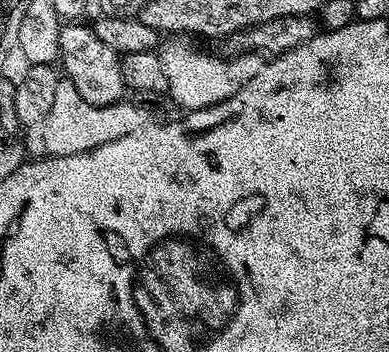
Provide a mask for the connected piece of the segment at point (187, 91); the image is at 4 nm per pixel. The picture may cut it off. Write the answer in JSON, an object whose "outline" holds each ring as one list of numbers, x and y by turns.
{"outline":[[169,38,169,48,161,44,165,49,165,56,169,56,169,60,165,60,163,64,163,74,167,74,167,82,169,90,168,99,171,98,181,107,181,110,196,110,198,108,210,108,219,102,223,102,227,98,231,98,231,94,235,94,243,85,251,78,255,78,255,74,261,69,263,60,257,54,237,54,233,60,220,60,217,56,212,56,209,52,196,52,189,44,180,44,180,39]]}

